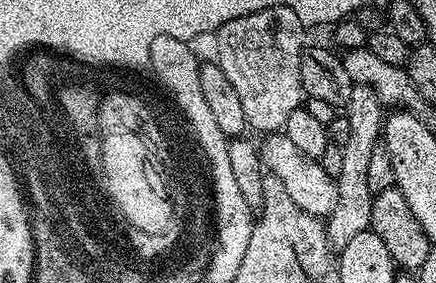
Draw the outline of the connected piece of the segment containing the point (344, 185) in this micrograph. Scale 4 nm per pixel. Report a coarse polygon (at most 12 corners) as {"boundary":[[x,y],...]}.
{"boundary":[[368,85],[345,106],[337,203],[325,218],[332,250],[371,227],[367,175],[385,106]]}

